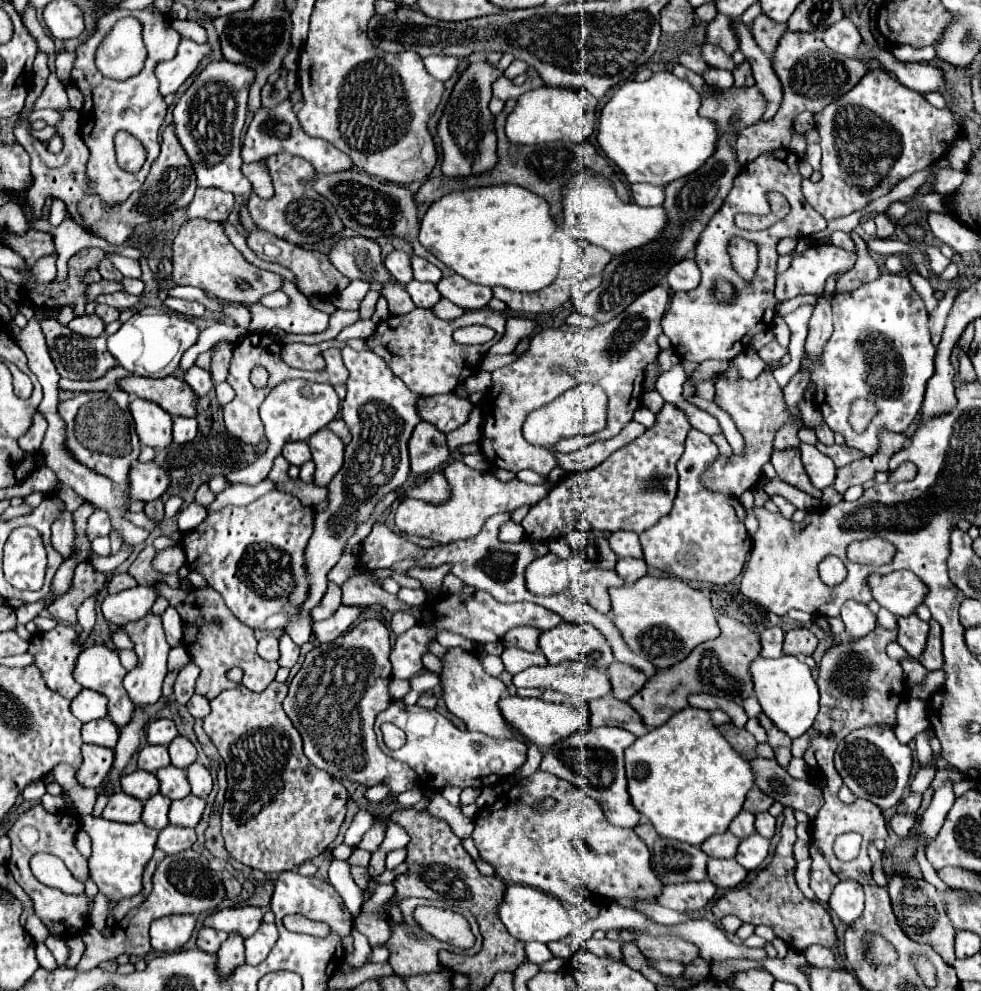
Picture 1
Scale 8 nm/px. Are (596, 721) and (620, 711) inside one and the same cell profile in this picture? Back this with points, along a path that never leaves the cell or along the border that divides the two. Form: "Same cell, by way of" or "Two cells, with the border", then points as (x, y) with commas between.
Same cell, by way of (608, 717)

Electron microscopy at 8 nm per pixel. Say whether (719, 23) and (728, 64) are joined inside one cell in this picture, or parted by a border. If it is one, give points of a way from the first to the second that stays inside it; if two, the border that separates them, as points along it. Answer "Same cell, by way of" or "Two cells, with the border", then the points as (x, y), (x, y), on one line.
Two cells, with the border (706, 43), (718, 46), (719, 48), (721, 48), (723, 52), (725, 52), (726, 55), (732, 57)

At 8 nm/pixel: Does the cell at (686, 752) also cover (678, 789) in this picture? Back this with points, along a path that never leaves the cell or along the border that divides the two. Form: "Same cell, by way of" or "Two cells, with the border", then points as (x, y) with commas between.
Same cell, by way of (693, 765), (683, 780)

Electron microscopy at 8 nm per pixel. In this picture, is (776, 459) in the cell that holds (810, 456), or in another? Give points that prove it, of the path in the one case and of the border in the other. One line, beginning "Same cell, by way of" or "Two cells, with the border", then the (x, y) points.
Two cells, with the border (798, 448), (805, 472), (809, 475), (813, 486), (822, 491)

